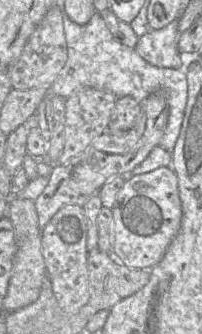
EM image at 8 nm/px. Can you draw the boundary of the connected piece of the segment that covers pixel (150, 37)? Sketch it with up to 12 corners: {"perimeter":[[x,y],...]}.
{"perimeter":[[177,21],[139,37],[148,63],[180,68]]}

